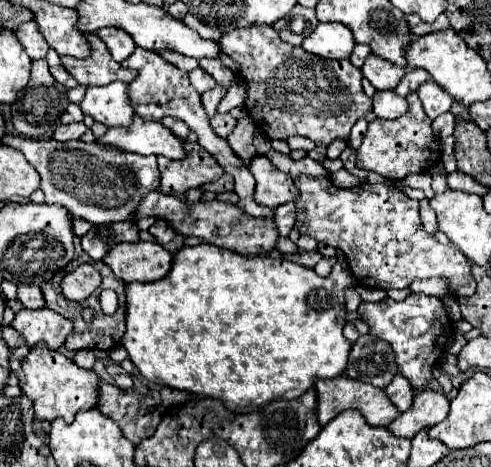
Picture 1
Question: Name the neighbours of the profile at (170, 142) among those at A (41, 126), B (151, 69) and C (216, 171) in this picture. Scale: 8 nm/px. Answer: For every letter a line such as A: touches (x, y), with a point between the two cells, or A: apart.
A: apart
B: touches (146, 119)
C: touches (176, 159)

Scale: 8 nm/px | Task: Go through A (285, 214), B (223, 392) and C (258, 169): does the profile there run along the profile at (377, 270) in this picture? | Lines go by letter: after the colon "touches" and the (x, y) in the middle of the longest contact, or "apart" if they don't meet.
A: touches (296, 212)
B: touches (350, 270)
C: touches (298, 189)

